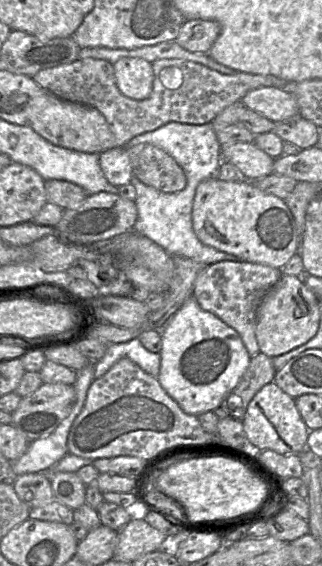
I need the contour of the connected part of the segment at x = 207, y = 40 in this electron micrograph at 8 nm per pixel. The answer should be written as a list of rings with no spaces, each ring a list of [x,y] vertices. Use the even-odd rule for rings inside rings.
[[[186,20],[175,41],[190,52],[208,53],[220,31],[220,24],[213,20]]]

